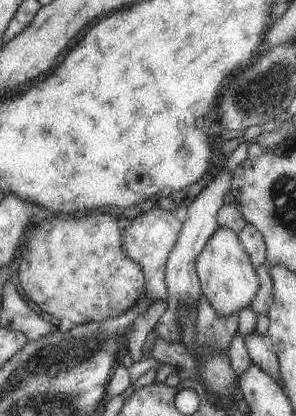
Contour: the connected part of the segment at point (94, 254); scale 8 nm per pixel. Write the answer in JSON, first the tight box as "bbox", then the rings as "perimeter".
{"bbox":[20,211,146,324],"perimeter":[[[86,211],[86,213],[72,213],[72,215],[60,215],[60,217],[54,217],[54,219],[48,219],[48,221],[42,221],[38,227],[32,229],[30,233],[30,241],[26,248],[22,248],[22,251],[26,249],[26,253],[22,255],[24,261],[20,263],[20,285],[32,302],[36,302],[38,307],[42,309],[42,312],[49,313],[53,315],[58,320],[63,318],[68,318],[73,324],[86,324],[92,321],[101,321],[108,318],[114,318],[120,316],[127,312],[128,309],[136,306],[138,301],[142,297],[146,296],[146,277],[143,273],[142,267],[138,262],[134,262],[131,258],[128,258],[124,254],[122,243],[123,243],[123,231],[125,228],[124,220],[119,216],[119,214],[99,214],[91,213]]]}

